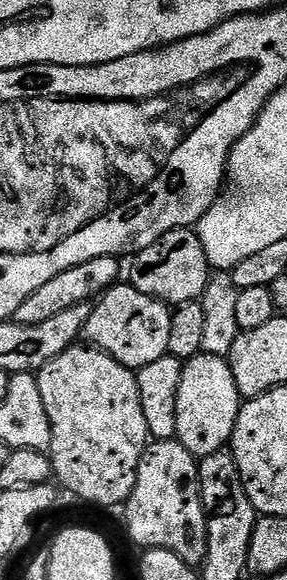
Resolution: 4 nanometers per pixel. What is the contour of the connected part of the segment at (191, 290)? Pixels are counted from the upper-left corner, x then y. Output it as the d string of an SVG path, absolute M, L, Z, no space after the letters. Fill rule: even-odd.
M192 228L176 229L163 235L163 239L135 254L132 261L133 266L127 269L127 281L135 287L135 291L143 291L143 295L151 295L170 307L204 298L211 266L203 251L203 243Z

